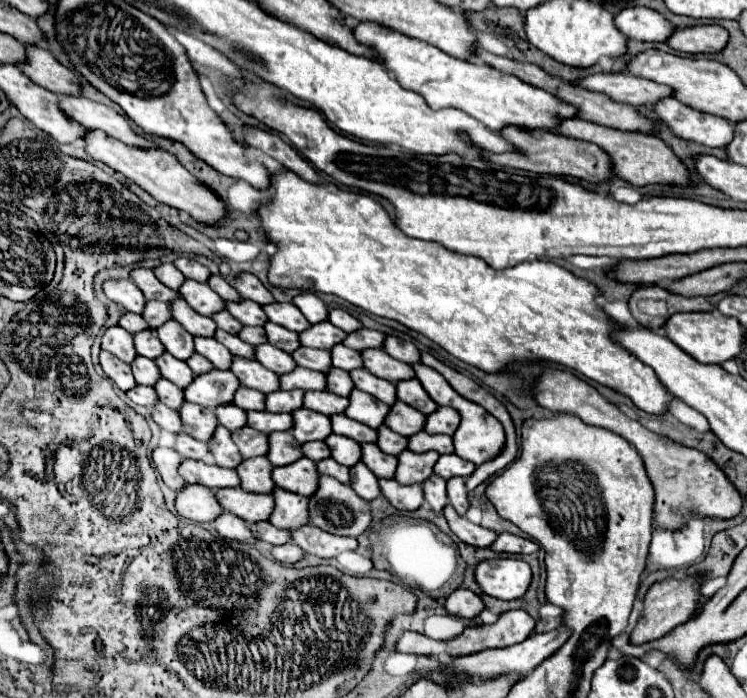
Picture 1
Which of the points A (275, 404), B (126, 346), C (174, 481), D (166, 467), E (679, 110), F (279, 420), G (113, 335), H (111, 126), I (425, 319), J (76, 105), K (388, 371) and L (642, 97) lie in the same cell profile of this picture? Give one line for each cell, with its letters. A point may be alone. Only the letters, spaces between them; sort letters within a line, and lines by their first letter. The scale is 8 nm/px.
A
B G
C D
E
F
H J
I
K
L

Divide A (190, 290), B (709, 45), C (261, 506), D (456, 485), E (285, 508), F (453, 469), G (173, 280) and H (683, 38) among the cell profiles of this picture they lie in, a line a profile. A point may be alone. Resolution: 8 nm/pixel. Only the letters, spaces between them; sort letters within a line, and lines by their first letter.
A
B H
C
D
E
F
G

